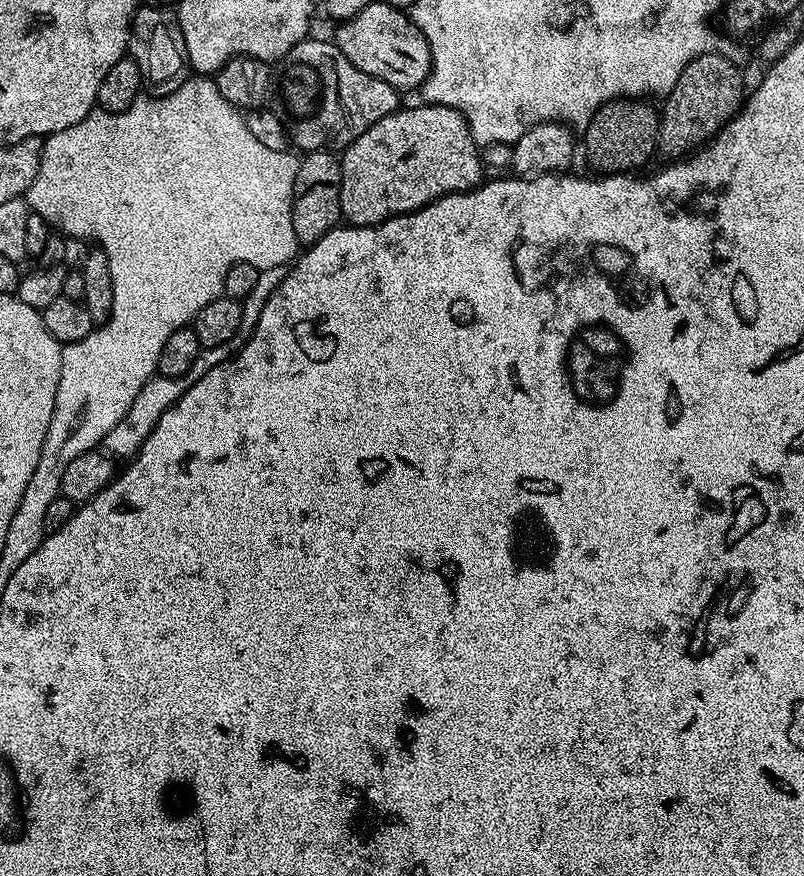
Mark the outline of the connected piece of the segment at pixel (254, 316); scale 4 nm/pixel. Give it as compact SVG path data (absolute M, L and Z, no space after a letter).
M261 282L258 286L254 286L254 290L250 290L250 294L245 296L242 301L244 306L242 326L238 326L238 334L234 334L234 338L230 338L230 342L222 342L222 346L214 346L200 351L198 358L194 358L194 366L190 366L186 375L162 376L157 374L151 376L146 382L146 386L142 386L142 390L138 390L138 398L134 398L130 410L126 410L122 422L118 422L118 426L114 426L114 430L110 430L110 434L106 434L102 445L103 451L120 462L135 457L141 446L146 442L146 438L150 438L154 426L158 426L158 418L162 418L162 414L166 414L166 410L170 410L170 406L174 406L174 402L178 402L178 398L182 398L182 394L186 394L189 386L198 382L198 378L202 378L202 374L206 374L214 366L218 366L229 356L236 353L244 345L245 340L252 339L252 332L258 326L258 318L266 306L266 302L270 302L270 294L274 294L275 289L276 284L272 282L269 284L268 282Z

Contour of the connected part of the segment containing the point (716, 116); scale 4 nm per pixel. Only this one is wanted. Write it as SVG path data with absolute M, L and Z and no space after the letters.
M703 52L701 56L694 58L686 66L686 70L682 70L682 74L678 74L678 82L674 82L674 86L669 90L666 99L663 101L663 104L665 103L664 108L662 104L662 107L659 109L659 151L661 153L664 151L668 158L680 158L707 144L740 111L746 99L744 82L746 83L745 73L740 72L737 64L728 61L719 52Z

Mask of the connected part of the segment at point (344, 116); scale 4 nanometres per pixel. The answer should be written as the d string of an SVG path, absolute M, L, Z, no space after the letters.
M312 39L295 44L278 64L278 115L288 130L289 141L304 154L347 148L374 122L397 111L402 104L397 88L358 70L331 39Z

